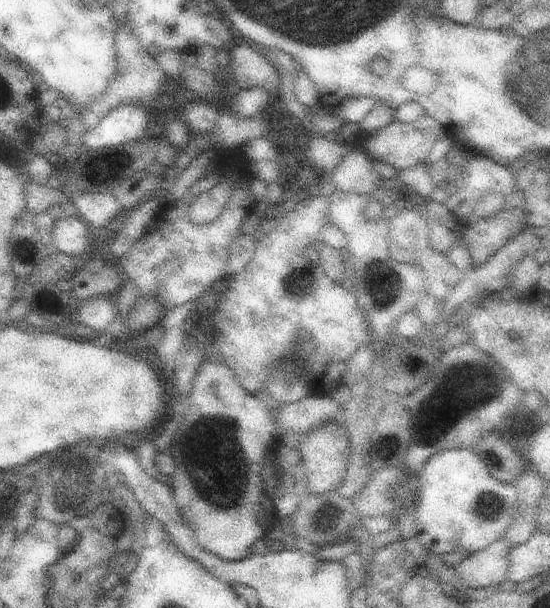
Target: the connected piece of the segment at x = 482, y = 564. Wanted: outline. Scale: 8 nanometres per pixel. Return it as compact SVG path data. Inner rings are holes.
M497 539L491 545L465 555L455 565L459 581L467 589L485 589L507 583L505 579L507 553L509 553L509 543Z

